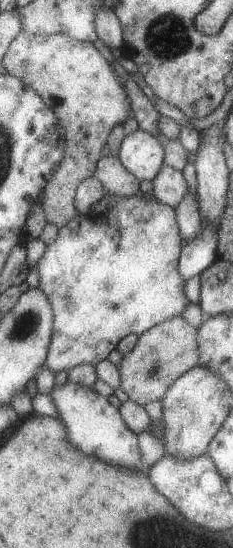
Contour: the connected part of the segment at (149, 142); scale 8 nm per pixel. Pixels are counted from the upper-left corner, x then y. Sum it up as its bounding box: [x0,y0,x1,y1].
[116,129,164,180]

